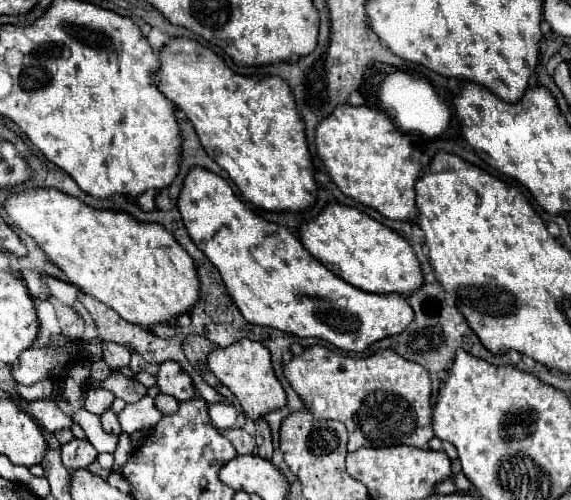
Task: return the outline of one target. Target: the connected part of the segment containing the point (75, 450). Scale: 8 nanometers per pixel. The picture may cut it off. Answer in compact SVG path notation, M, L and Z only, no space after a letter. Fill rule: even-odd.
M73 438L71 442L61 446L61 458L63 458L63 466L67 470L87 468L91 462L95 462L95 456L97 456L97 452L87 440Z

